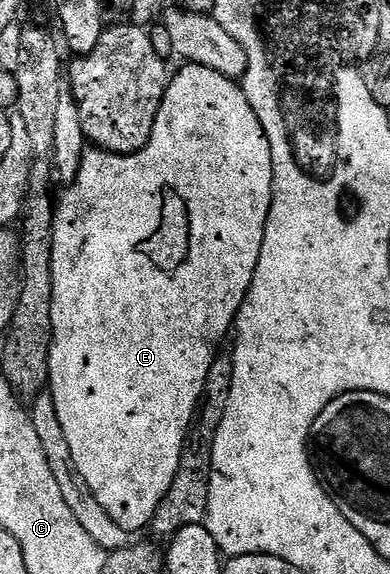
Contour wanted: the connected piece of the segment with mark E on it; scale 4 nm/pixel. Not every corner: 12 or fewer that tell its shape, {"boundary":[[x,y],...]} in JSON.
{"boundary":[[187,64],[53,218],[49,391],[129,534],[251,289],[273,154]]}

